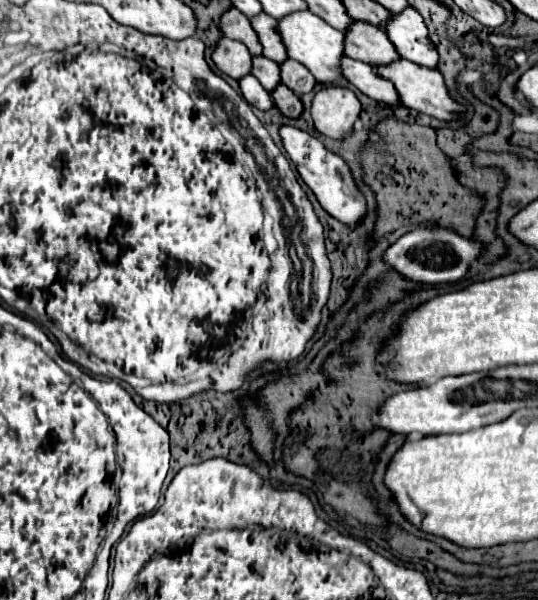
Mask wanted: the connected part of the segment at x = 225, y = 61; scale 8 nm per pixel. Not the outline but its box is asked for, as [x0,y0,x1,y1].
[212,37,252,81]

